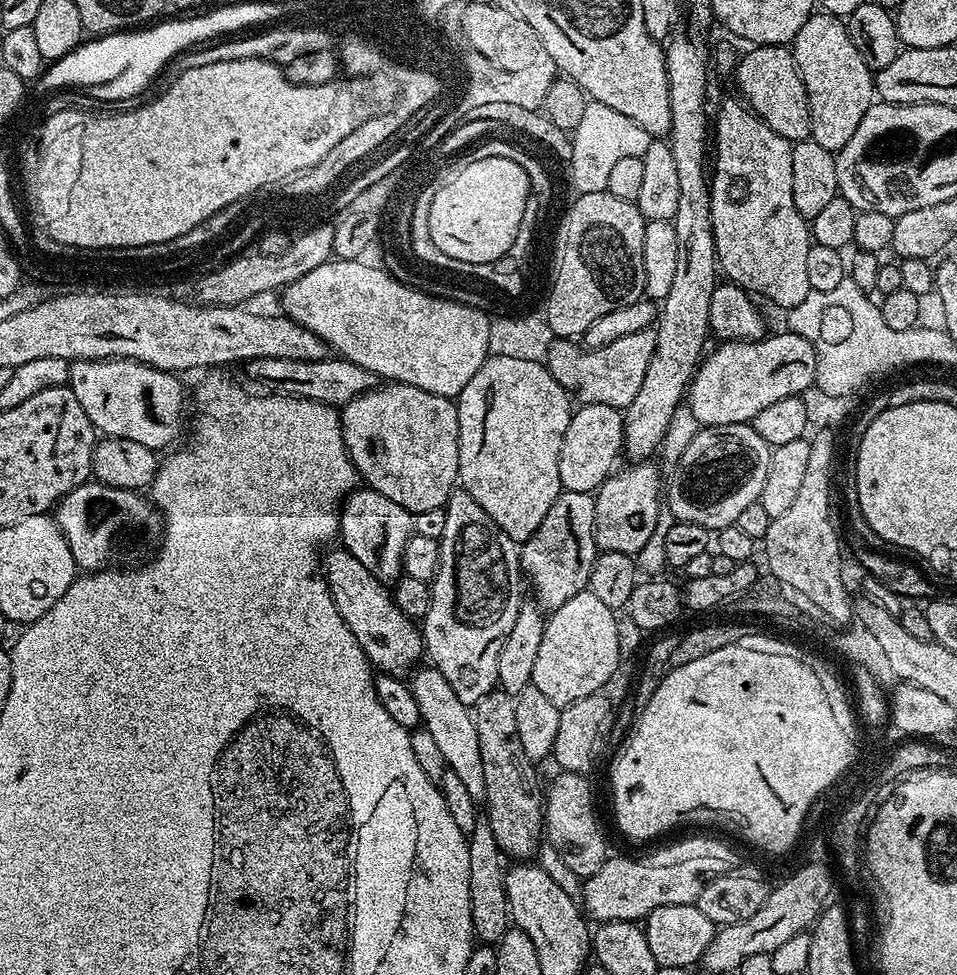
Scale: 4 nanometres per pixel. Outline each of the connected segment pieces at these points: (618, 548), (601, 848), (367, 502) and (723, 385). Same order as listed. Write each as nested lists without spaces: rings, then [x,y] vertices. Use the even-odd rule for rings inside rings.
[[[636,462],[632,468],[621,467],[600,485],[595,493],[594,538],[600,552],[613,552],[635,557],[646,546],[662,511],[661,469],[652,462]],[[621,471],[621,472],[620,472]],[[660,471],[660,472],[659,472]]]
[[[565,771],[556,775],[560,776],[553,778],[549,788],[547,785],[544,798],[546,840],[574,874],[587,878],[594,875],[610,855],[604,832],[600,829],[600,820],[596,817],[596,804],[592,801],[592,788],[588,785],[589,777]]]
[[[367,486],[357,487],[344,497],[340,505],[339,543],[347,552],[354,554],[354,558],[374,574],[374,578],[392,586],[402,576],[403,552],[416,530],[413,515],[410,510],[398,506],[398,502],[386,498],[386,494],[378,494]]]
[[[783,330],[763,340],[726,340],[701,359],[690,385],[690,407],[705,428],[747,424],[773,402],[803,396],[816,383],[816,351],[806,338]]]

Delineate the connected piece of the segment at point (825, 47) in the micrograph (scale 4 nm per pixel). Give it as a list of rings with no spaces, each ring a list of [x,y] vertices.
[[[823,10],[813,11],[790,47],[810,102],[810,138],[834,154],[840,152],[850,142],[854,130],[858,130],[862,114],[874,102],[874,73],[862,62],[862,54],[854,47],[847,23]]]

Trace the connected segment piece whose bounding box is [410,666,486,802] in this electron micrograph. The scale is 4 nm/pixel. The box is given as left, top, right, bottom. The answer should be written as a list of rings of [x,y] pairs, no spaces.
[[[420,666],[411,673],[411,676],[410,687],[414,702],[418,702],[422,728],[434,738],[435,745],[439,747],[447,768],[454,770],[454,774],[458,774],[458,779],[466,786],[470,798],[474,798],[477,802],[483,801],[486,778],[482,775],[482,754],[478,751],[478,730],[469,705],[459,701],[458,694],[450,690],[450,682],[442,678],[437,668]]]

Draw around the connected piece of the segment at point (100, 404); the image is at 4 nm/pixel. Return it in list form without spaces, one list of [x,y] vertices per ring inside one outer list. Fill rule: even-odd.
[[[73,360],[71,361],[69,370],[68,370],[68,382],[67,387],[72,389],[72,393],[74,394],[74,398],[78,398],[78,403],[82,405],[82,410],[86,410],[86,418],[90,418],[90,422],[93,426],[95,426],[97,433],[103,434],[105,437],[116,437],[118,439],[129,439],[133,442],[140,442],[143,446],[150,447],[155,450],[162,450],[162,448],[167,449],[169,446],[167,444],[172,444],[176,440],[176,435],[180,432],[180,423],[184,420],[184,384],[179,375],[173,374],[171,372],[163,372],[162,370],[158,370],[154,366],[150,366],[149,364],[143,364],[142,362],[138,362],[137,360]]]

